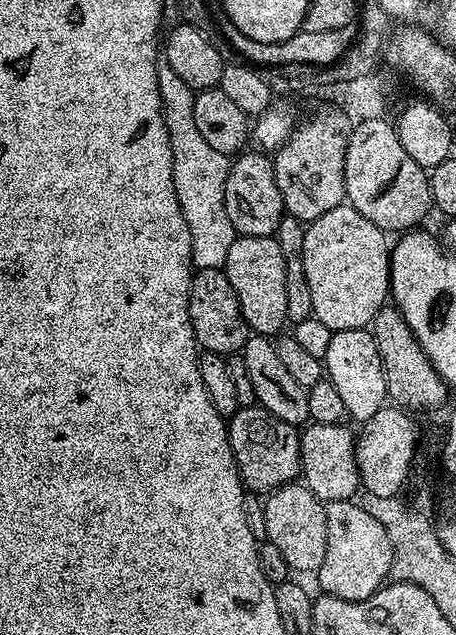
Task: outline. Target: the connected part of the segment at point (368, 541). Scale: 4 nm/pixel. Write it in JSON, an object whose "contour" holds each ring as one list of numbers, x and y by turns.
{"contour":[[358,500,326,502,327,550,324,562,317,572,319,585,324,594,346,601,369,599,382,589,391,577,393,543,389,543,389,531,359,505]]}

